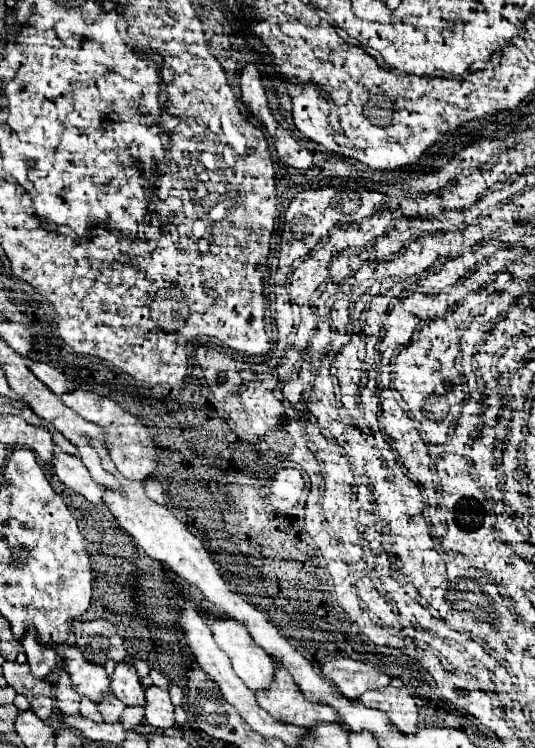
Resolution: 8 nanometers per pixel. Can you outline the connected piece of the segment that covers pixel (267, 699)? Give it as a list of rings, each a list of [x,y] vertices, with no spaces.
[[[276,664],[270,688],[256,694],[258,704],[276,720],[312,728],[318,722],[336,722],[336,712],[330,706],[310,702],[302,696],[300,688],[288,676],[282,664]]]

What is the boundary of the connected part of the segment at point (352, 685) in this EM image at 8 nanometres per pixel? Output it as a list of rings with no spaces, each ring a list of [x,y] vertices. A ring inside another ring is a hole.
[[[338,658],[338,660],[324,662],[320,668],[322,668],[324,678],[330,680],[334,686],[338,686],[338,690],[346,698],[352,698],[352,700],[364,694],[366,690],[384,688],[390,680],[390,676],[380,674],[378,670],[362,662],[354,662],[350,658]]]

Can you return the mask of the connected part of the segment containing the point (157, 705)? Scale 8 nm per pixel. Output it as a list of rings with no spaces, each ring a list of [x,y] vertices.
[[[158,686],[146,688],[146,706],[144,706],[144,720],[164,732],[174,726],[174,704],[170,702],[168,690],[162,690]]]

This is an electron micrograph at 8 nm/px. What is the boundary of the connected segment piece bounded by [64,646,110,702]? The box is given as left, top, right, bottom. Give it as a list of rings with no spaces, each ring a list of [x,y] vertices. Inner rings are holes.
[[[70,646],[64,652],[64,666],[66,666],[66,672],[70,674],[72,688],[80,696],[90,698],[92,702],[102,700],[102,692],[108,690],[110,686],[110,680],[102,666],[96,666],[84,660],[84,656],[78,652],[76,646]]]

